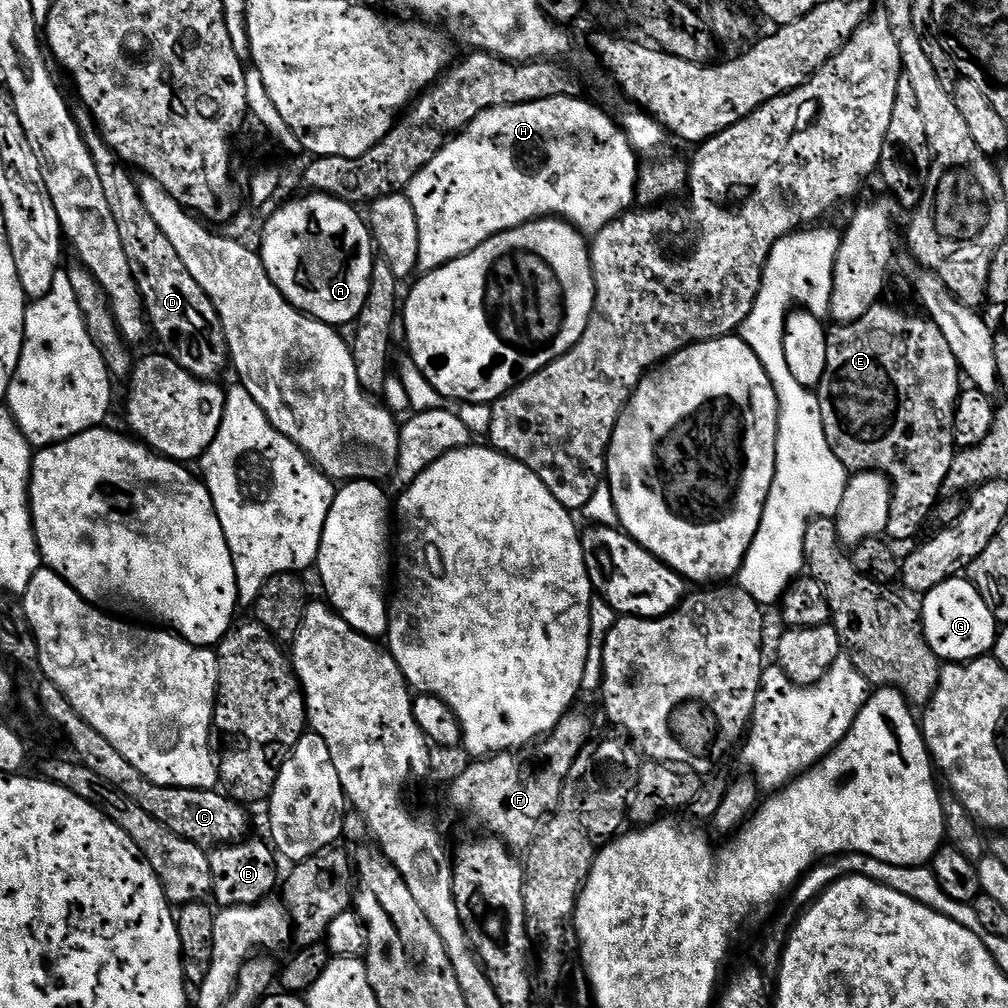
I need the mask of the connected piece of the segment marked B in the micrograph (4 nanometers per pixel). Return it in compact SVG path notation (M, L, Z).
M252 839L225 842L208 852L212 875L211 899L220 908L233 908L239 904L258 904L275 893L272 891L276 888L277 853L267 839L264 839L265 841Z

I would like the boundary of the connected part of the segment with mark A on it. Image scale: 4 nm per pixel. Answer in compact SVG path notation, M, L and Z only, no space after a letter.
M320 192L304 194L301 200L292 200L284 204L264 224L264 237L260 240L258 251L260 261L270 274L270 282L278 286L284 297L307 316L321 320L323 324L341 326L356 322L366 306L370 294L372 263L374 261L374 241L372 229L365 217L360 216L355 207L333 196L324 196Z

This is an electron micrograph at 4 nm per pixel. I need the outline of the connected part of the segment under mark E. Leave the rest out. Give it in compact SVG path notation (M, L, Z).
M881 302L875 304L858 322L849 324L836 324L828 332L826 342L826 374L822 374L822 382L818 389L820 405L822 406L822 426L826 430L826 438L830 442L830 450L834 450L836 457L846 466L854 466L856 472L880 472L892 482L892 505L886 533L889 541L912 540L924 528L924 523L933 515L937 500L944 492L946 474L950 474L950 466L957 463L958 449L954 442L954 414L956 413L956 400L962 391L962 373L958 362L954 358L954 350L942 338L942 330L927 315L915 316L912 312L903 312L892 304Z

